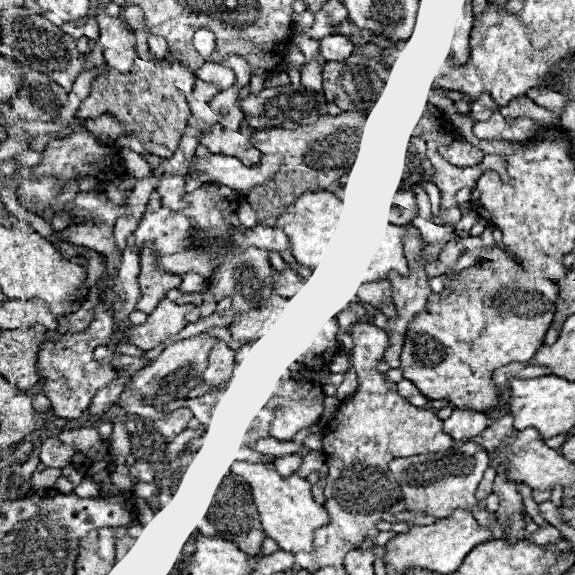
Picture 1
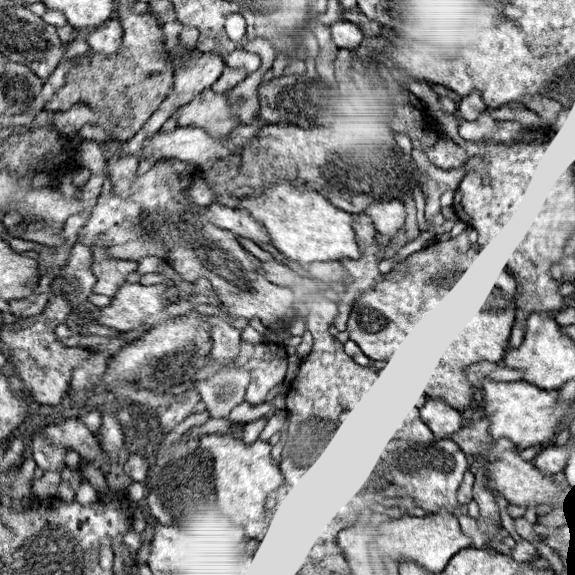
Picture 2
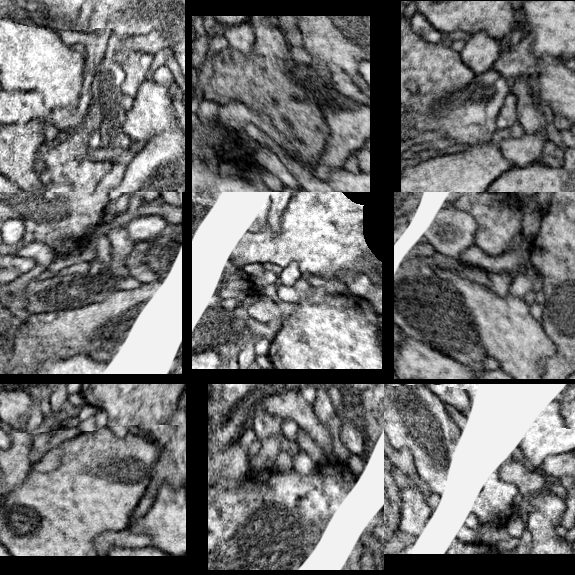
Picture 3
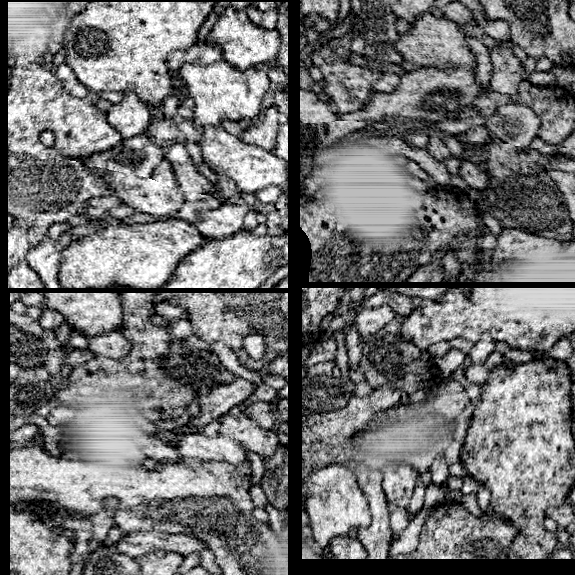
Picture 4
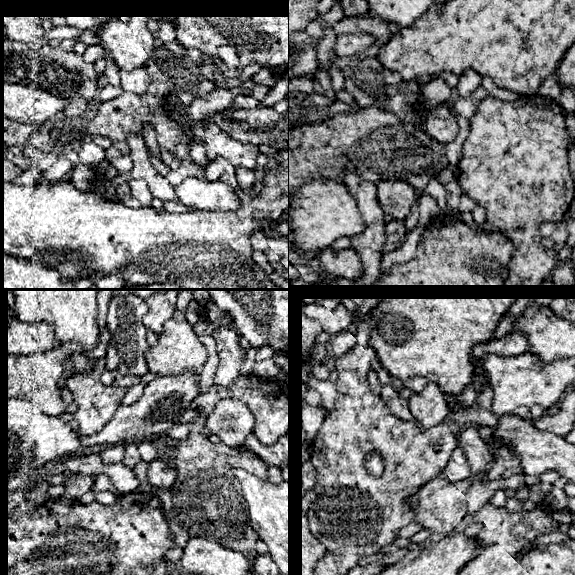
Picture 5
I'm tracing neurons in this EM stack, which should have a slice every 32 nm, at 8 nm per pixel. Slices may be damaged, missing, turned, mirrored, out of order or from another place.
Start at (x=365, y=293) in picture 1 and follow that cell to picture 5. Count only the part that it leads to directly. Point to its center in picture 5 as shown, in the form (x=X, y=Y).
(x=346, y=263)

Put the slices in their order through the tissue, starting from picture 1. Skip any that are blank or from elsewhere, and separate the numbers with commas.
1, 2, 3, 4, 5

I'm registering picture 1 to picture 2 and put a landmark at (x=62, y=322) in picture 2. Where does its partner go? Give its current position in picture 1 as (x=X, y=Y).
(x=102, y=340)

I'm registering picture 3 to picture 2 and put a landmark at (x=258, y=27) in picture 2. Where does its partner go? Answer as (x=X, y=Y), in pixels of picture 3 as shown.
(x=39, y=234)

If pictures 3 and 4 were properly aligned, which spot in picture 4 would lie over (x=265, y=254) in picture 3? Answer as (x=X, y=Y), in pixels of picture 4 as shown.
(x=454, y=329)

